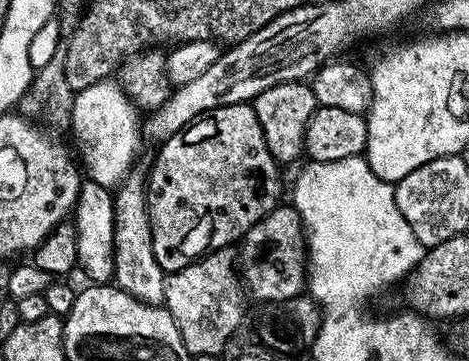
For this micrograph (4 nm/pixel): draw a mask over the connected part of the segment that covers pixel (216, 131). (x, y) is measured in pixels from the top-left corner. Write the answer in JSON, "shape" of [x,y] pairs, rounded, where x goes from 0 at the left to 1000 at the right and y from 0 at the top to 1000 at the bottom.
{"shape":[[[533,285],[443,302],[399,352],[358,377],[341,407],[328,465],[316,474],[311,554],[320,571],[324,701],[333,701],[333,723],[356,756],[392,745],[392,734],[429,717],[441,695],[505,676],[546,612],[603,560],[597,457],[571,424],[563,357],[554,357],[546,302]]]}

